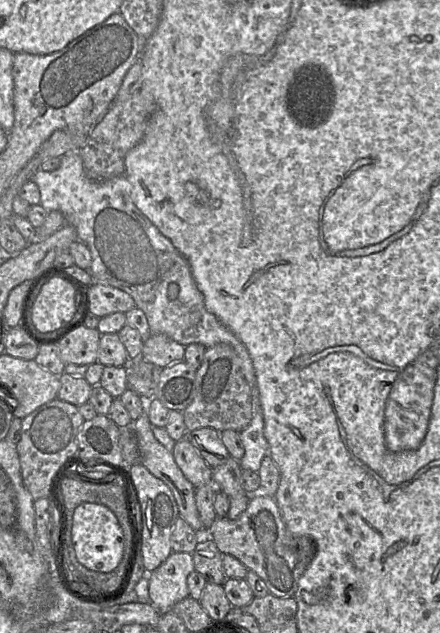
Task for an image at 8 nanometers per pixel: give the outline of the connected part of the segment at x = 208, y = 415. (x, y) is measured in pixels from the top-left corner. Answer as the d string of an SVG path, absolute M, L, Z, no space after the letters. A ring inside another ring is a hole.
M225 343L208 347L196 371L196 396L183 411L187 432L211 427L219 432L227 429L241 432L252 420L252 388L241 370L241 360Z

